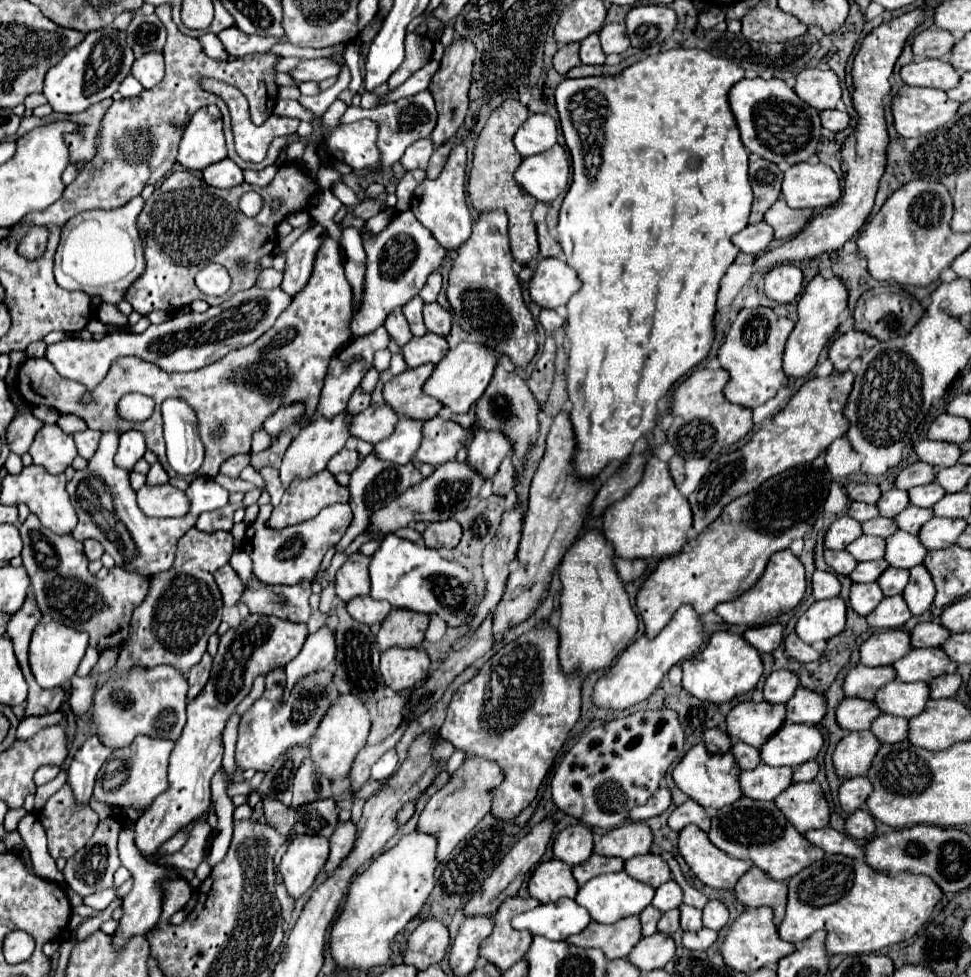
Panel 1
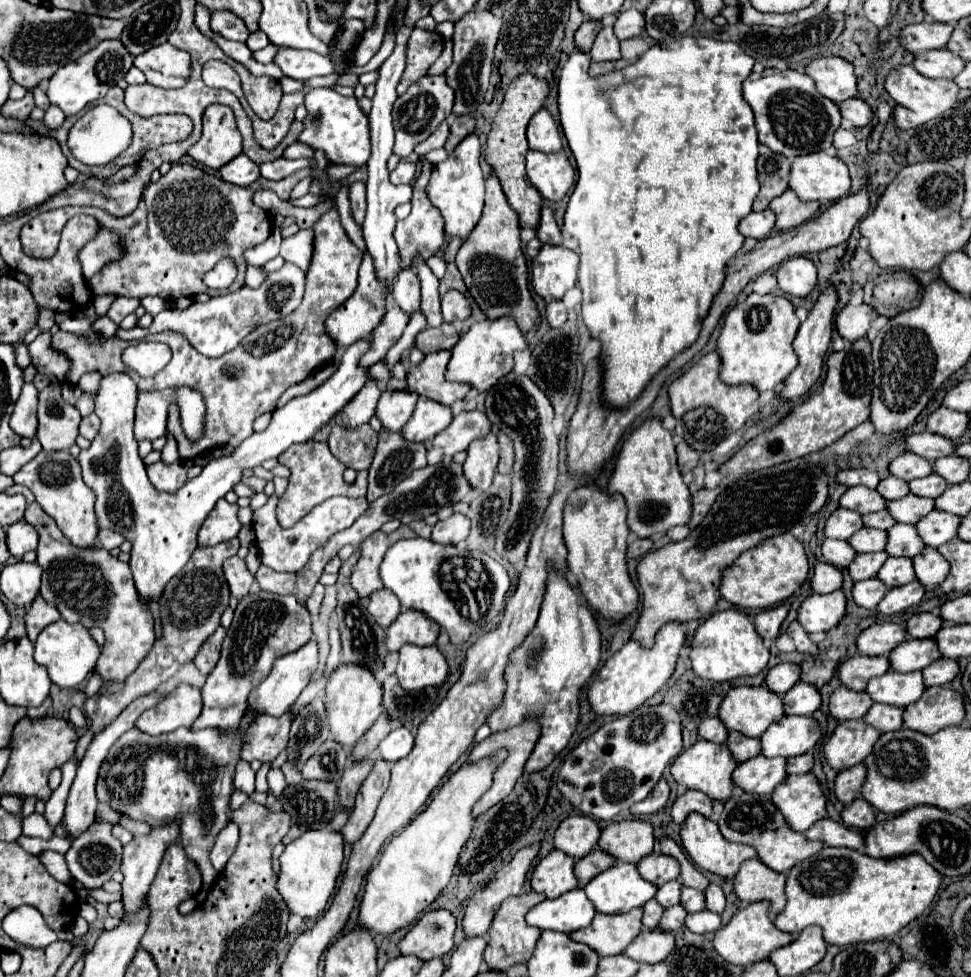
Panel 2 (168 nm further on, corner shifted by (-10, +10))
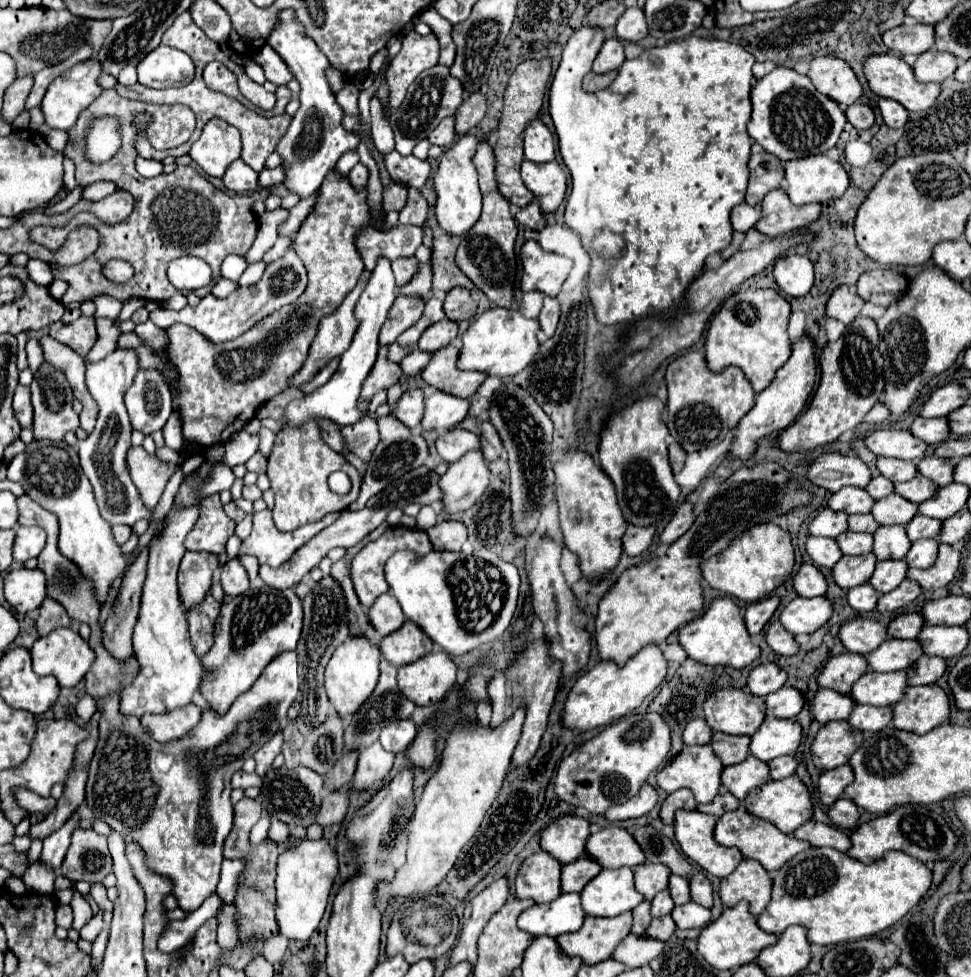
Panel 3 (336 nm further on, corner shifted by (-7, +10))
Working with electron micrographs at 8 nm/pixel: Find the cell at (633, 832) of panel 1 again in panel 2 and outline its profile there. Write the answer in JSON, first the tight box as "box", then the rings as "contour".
{"box":[597,820,655,864],"contour":[[[623,820],[613,822],[601,830],[597,846],[617,858],[619,862],[637,864],[641,858],[653,852],[655,838],[653,826],[643,820]]]}

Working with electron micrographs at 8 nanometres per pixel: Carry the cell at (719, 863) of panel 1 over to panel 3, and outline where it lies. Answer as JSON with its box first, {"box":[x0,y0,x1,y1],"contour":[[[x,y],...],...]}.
{"box":[674,810,742,878],"contour":[[[678,810],[676,812],[676,820],[674,820],[674,830],[676,830],[676,840],[682,848],[682,852],[686,854],[686,858],[694,860],[696,864],[700,864],[706,872],[710,872],[712,876],[718,878],[726,878],[728,874],[732,874],[736,870],[736,866],[742,860],[742,852],[736,848],[724,848],[714,840],[714,824],[716,818],[710,814],[702,814],[698,810],[688,812],[688,810]]]}

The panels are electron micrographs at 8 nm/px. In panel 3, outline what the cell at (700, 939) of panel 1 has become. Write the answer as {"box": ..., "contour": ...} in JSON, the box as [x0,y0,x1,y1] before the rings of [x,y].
{"box":[672,902,712,930],"contour":[[[688,902],[684,906],[674,906],[672,918],[680,930],[690,930],[690,928],[706,928],[712,922],[712,912],[708,908],[702,908],[700,904]]]}

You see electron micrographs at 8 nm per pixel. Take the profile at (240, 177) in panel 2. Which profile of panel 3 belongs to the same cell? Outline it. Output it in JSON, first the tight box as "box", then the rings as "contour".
{"box":[222,160,258,194],"contour":[[[234,160],[228,166],[222,180],[224,180],[224,186],[236,194],[248,194],[248,192],[254,192],[258,188],[258,172],[254,172],[242,160]]]}

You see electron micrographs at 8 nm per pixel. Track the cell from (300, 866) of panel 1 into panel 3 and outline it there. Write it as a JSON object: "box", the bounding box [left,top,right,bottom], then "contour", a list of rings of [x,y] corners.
{"box":[276,838,338,940],"contour":[[[324,838],[302,840],[278,856],[276,874],[276,920],[280,932],[292,940],[308,940],[324,916],[334,878],[338,874],[336,850]]]}

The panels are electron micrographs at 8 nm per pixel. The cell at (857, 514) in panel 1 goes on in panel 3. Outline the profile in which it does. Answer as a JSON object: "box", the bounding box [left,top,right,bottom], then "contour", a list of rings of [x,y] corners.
{"box":[828,486,874,514],"contour":[[[844,486],[832,494],[832,498],[828,500],[828,506],[832,510],[844,510],[846,514],[866,514],[872,510],[874,500],[862,488]]]}

